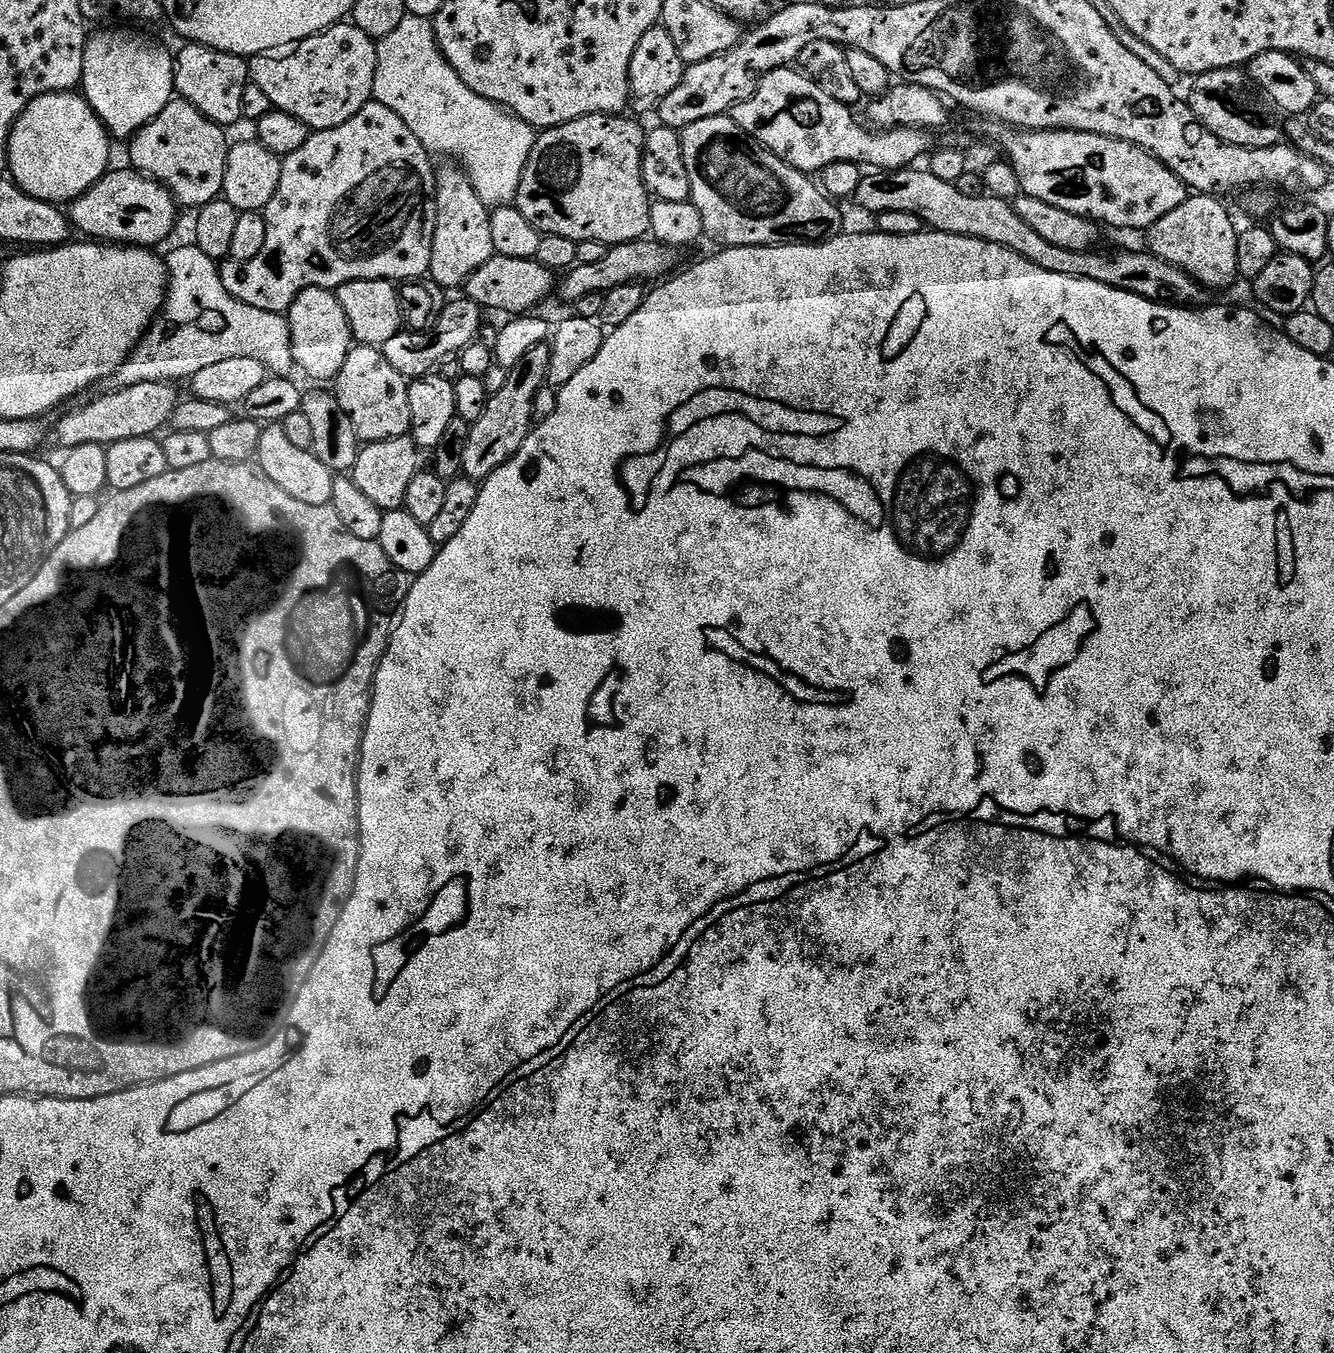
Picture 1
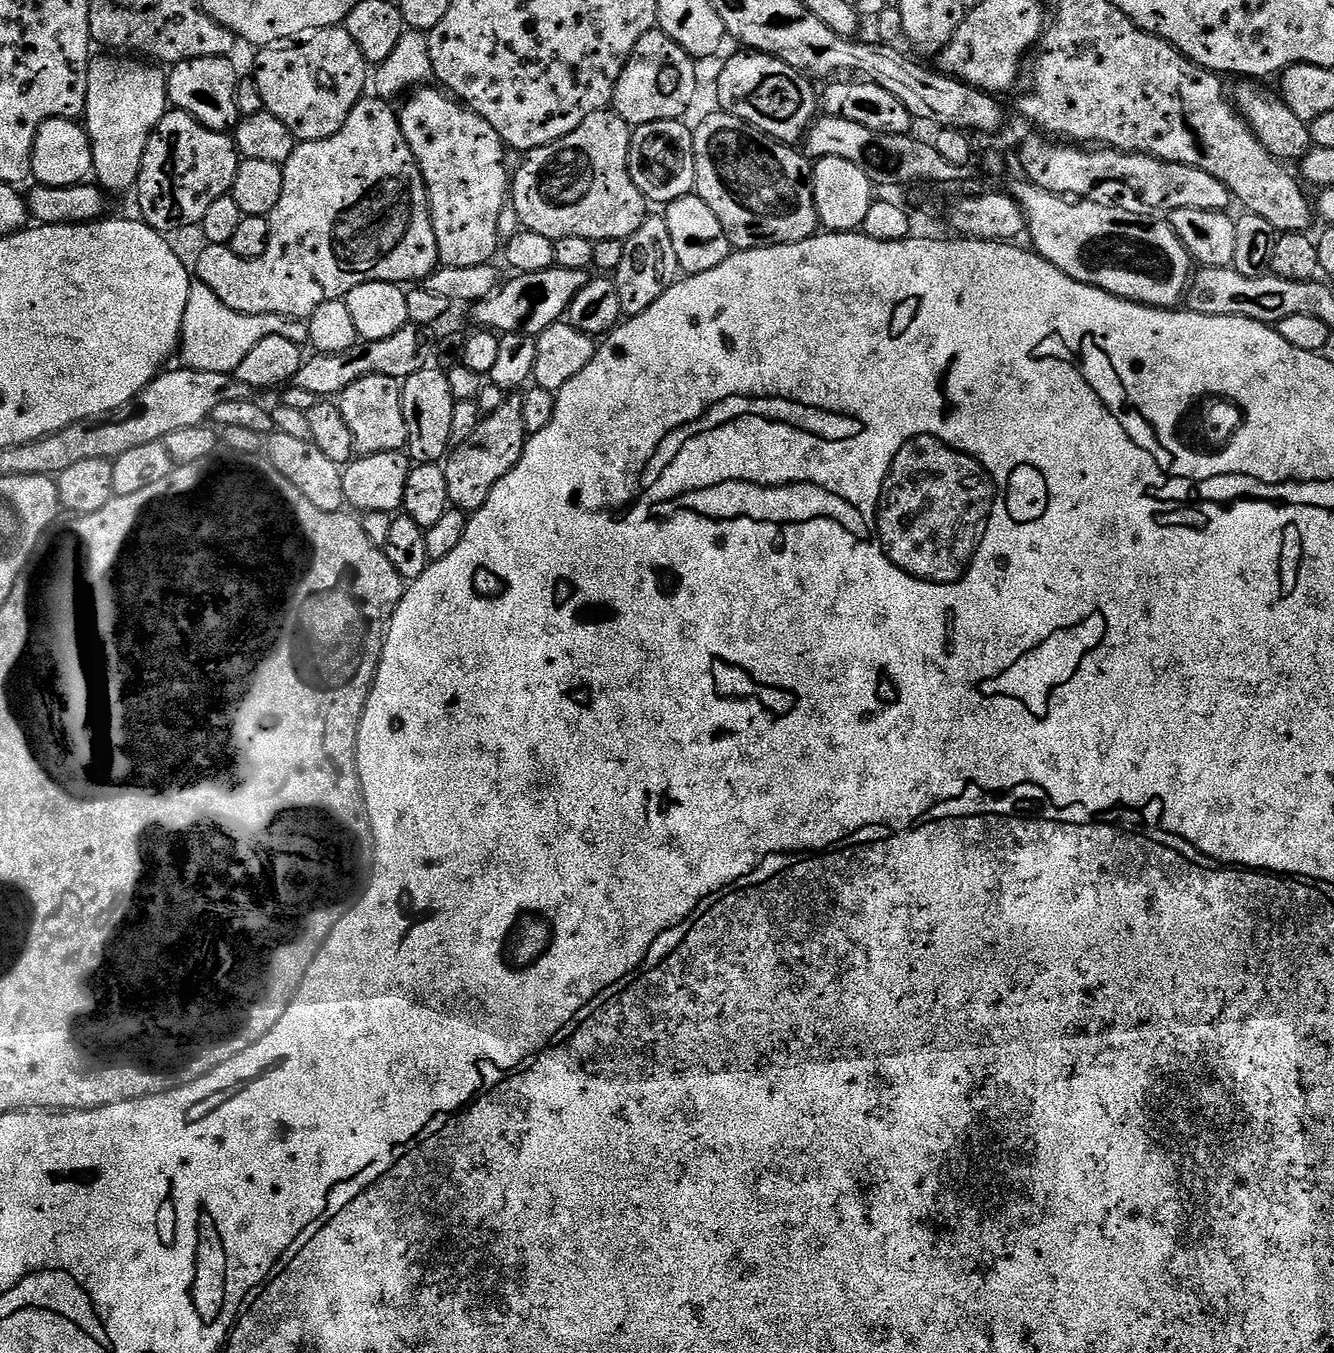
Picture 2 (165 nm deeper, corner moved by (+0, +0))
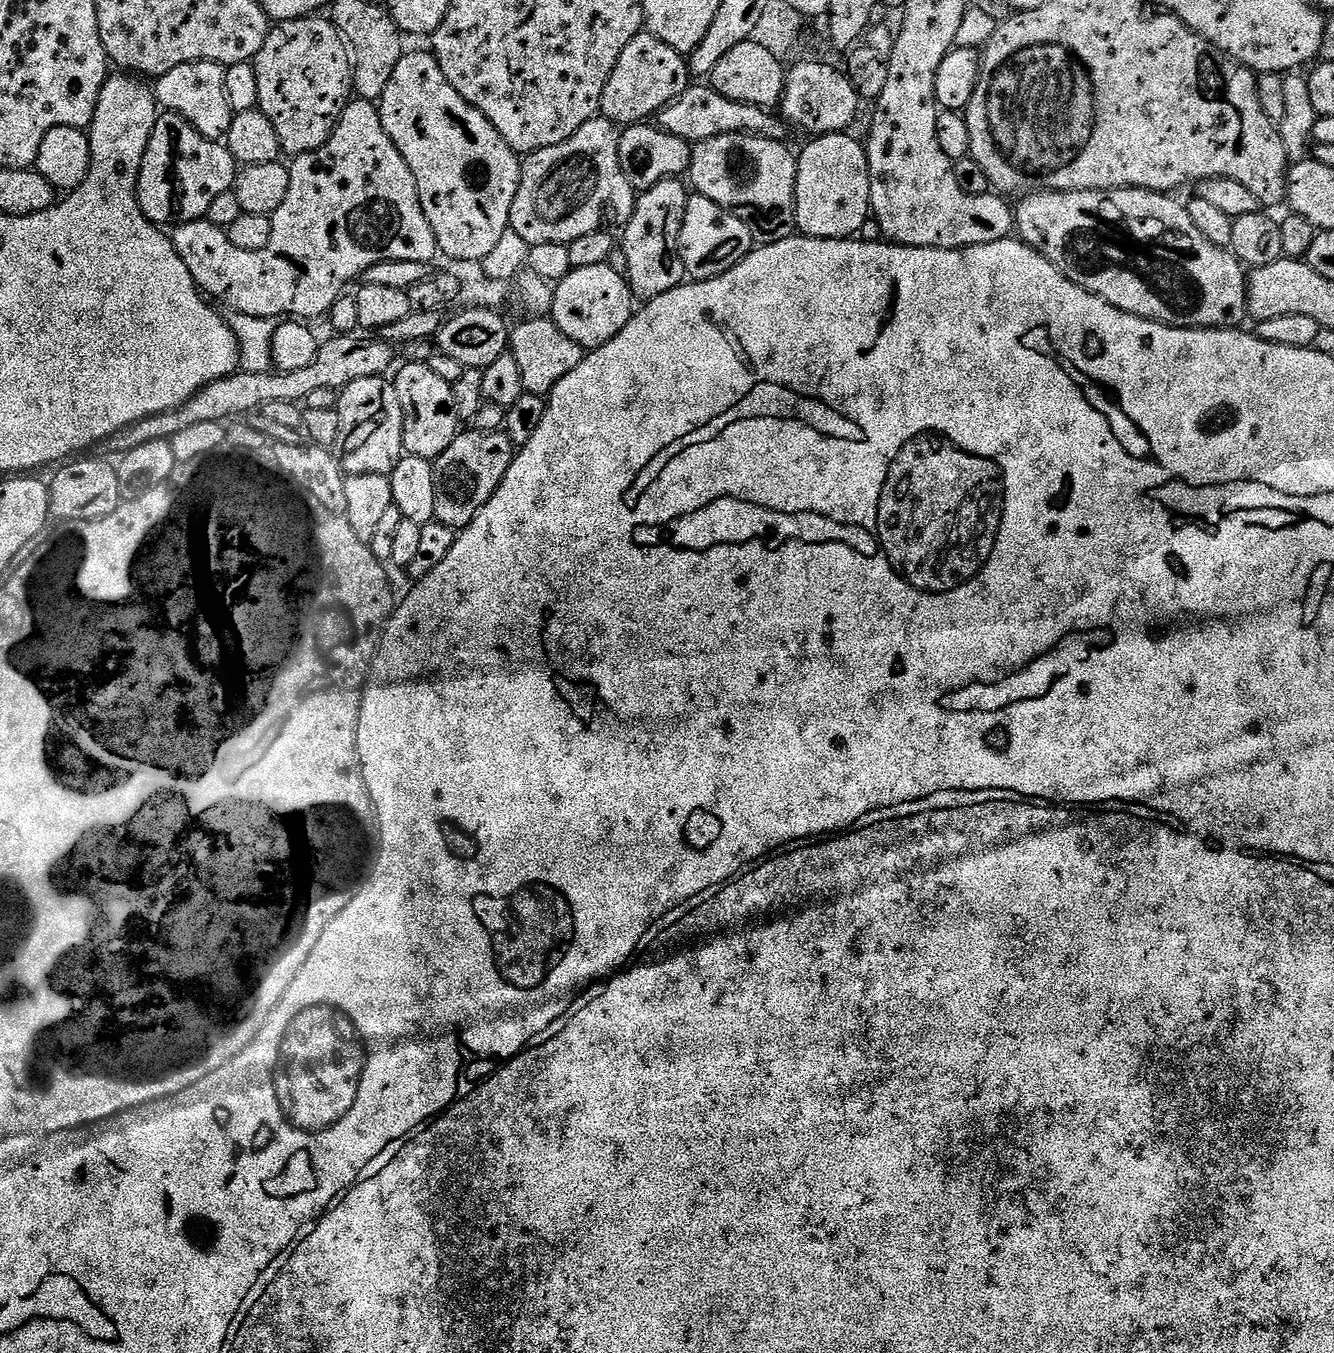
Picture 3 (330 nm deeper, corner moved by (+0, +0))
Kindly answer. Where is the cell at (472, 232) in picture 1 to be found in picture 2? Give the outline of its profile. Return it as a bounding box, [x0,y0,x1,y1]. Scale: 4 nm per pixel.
[399,87,510,268]

